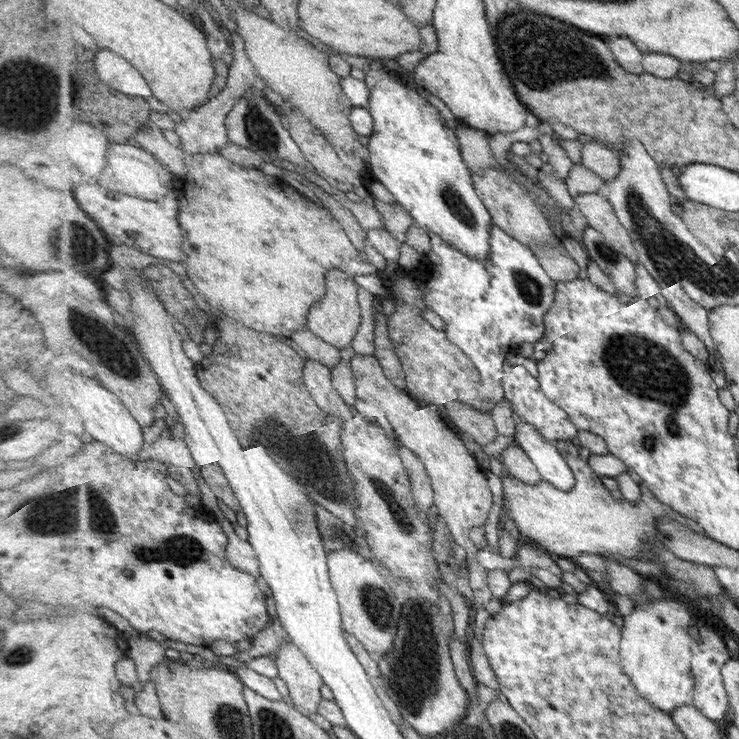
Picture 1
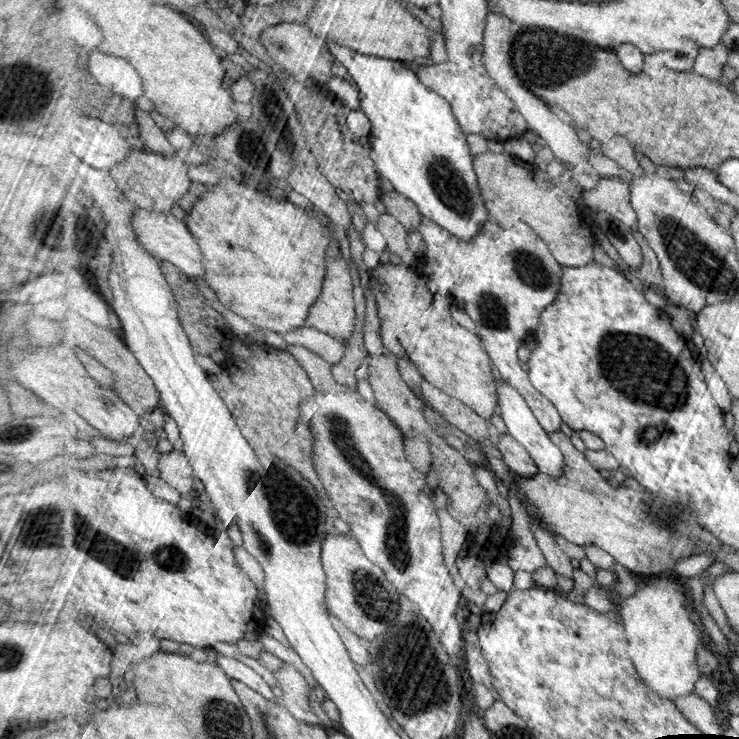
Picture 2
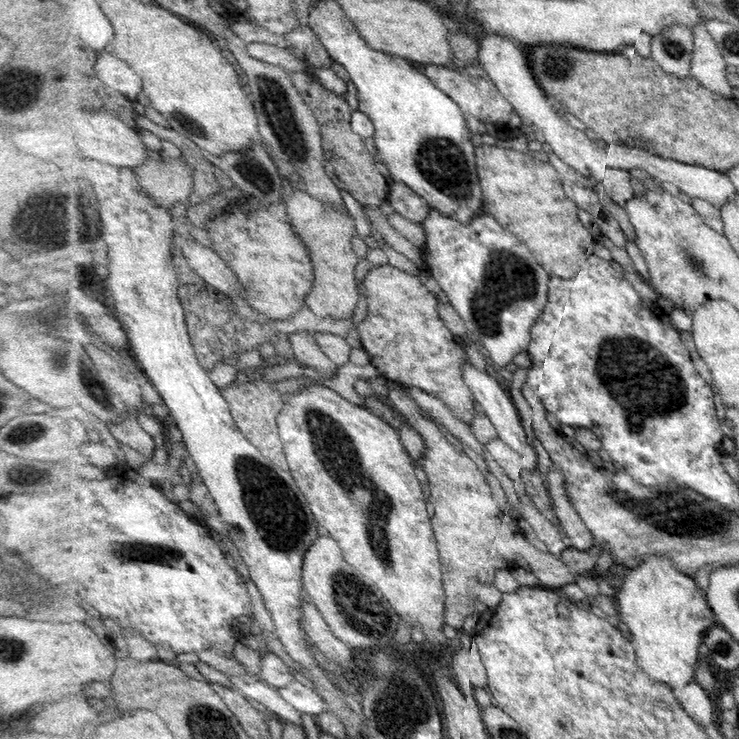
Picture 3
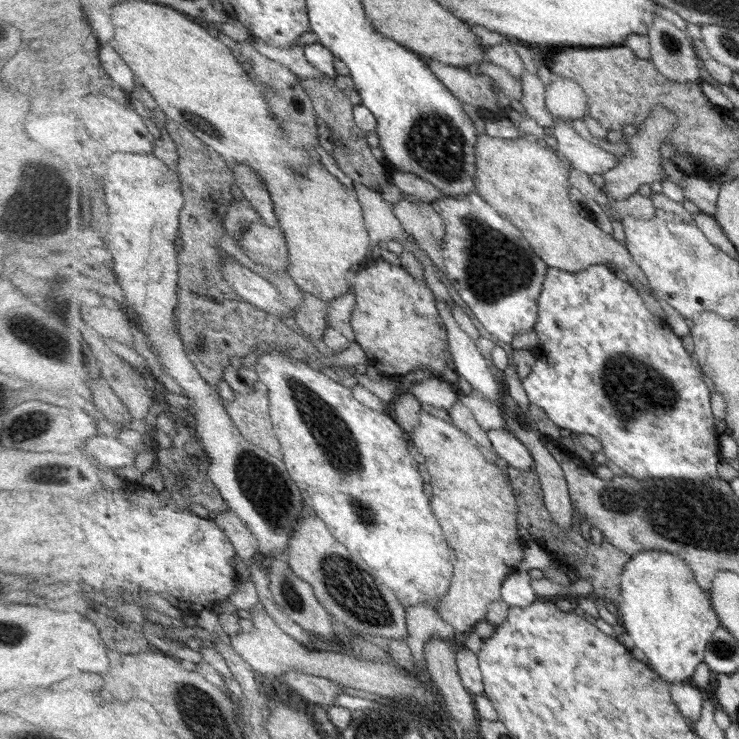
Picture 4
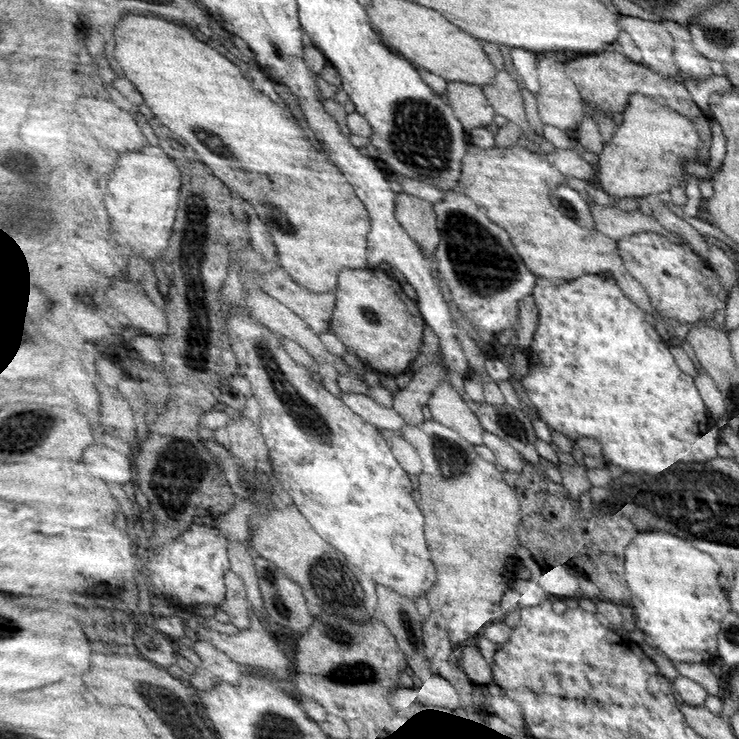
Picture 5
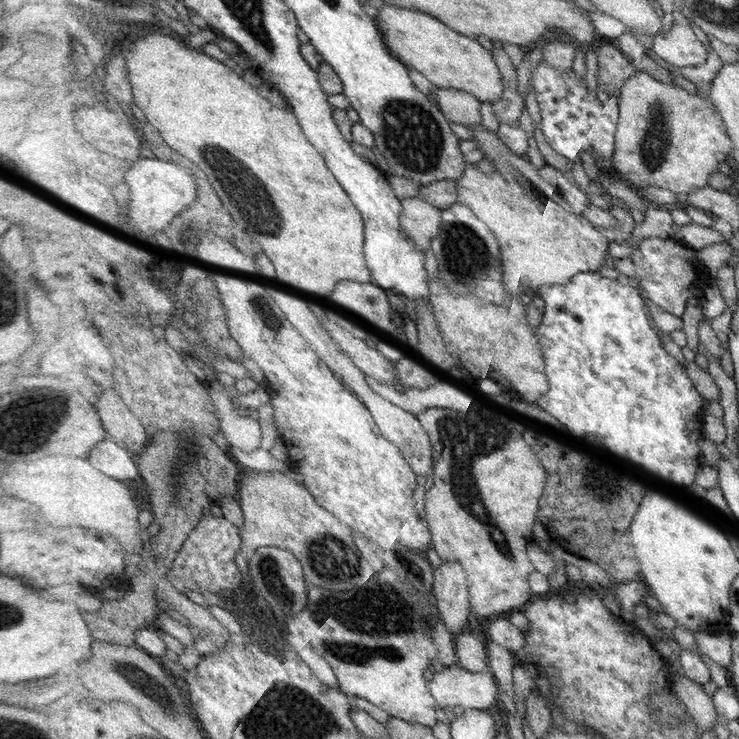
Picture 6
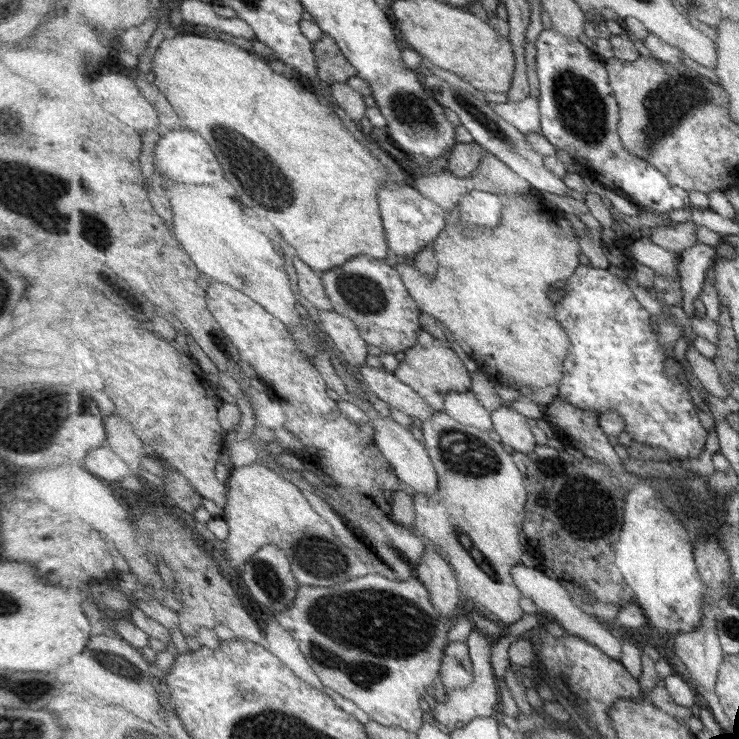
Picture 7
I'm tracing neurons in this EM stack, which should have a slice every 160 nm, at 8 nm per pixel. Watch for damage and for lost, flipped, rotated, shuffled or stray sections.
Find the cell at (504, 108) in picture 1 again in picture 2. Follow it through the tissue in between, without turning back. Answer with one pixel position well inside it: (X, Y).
(482, 107)

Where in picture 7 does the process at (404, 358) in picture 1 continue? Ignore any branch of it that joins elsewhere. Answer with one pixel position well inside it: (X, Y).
(373, 295)

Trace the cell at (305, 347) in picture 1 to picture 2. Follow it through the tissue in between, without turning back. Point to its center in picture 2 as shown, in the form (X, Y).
(332, 351)

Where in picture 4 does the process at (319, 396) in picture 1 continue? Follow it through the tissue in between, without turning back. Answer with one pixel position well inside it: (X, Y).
(312, 317)

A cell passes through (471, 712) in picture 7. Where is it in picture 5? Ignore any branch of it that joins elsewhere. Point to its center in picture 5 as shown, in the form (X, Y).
(435, 691)

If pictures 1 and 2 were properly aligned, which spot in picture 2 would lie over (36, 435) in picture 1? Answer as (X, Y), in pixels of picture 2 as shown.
(39, 439)

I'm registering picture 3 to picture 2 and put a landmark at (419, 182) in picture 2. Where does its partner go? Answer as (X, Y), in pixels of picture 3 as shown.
(424, 182)

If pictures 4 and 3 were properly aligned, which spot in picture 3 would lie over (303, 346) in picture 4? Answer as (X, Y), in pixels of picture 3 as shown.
(302, 353)

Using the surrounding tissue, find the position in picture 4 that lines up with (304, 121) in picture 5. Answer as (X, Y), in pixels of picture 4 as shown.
(312, 114)

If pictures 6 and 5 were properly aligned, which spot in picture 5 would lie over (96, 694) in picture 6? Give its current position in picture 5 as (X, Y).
(90, 698)

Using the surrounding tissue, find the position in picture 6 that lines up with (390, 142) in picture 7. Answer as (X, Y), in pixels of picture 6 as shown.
(381, 159)

